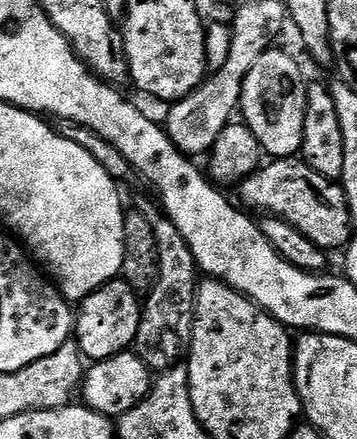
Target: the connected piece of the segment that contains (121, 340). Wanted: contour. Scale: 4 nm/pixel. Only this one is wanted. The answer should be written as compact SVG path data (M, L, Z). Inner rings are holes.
M120 277L90 293L90 297L79 300L78 310L74 315L74 342L80 346L85 360L112 359L129 350L136 341L141 310L141 296Z

